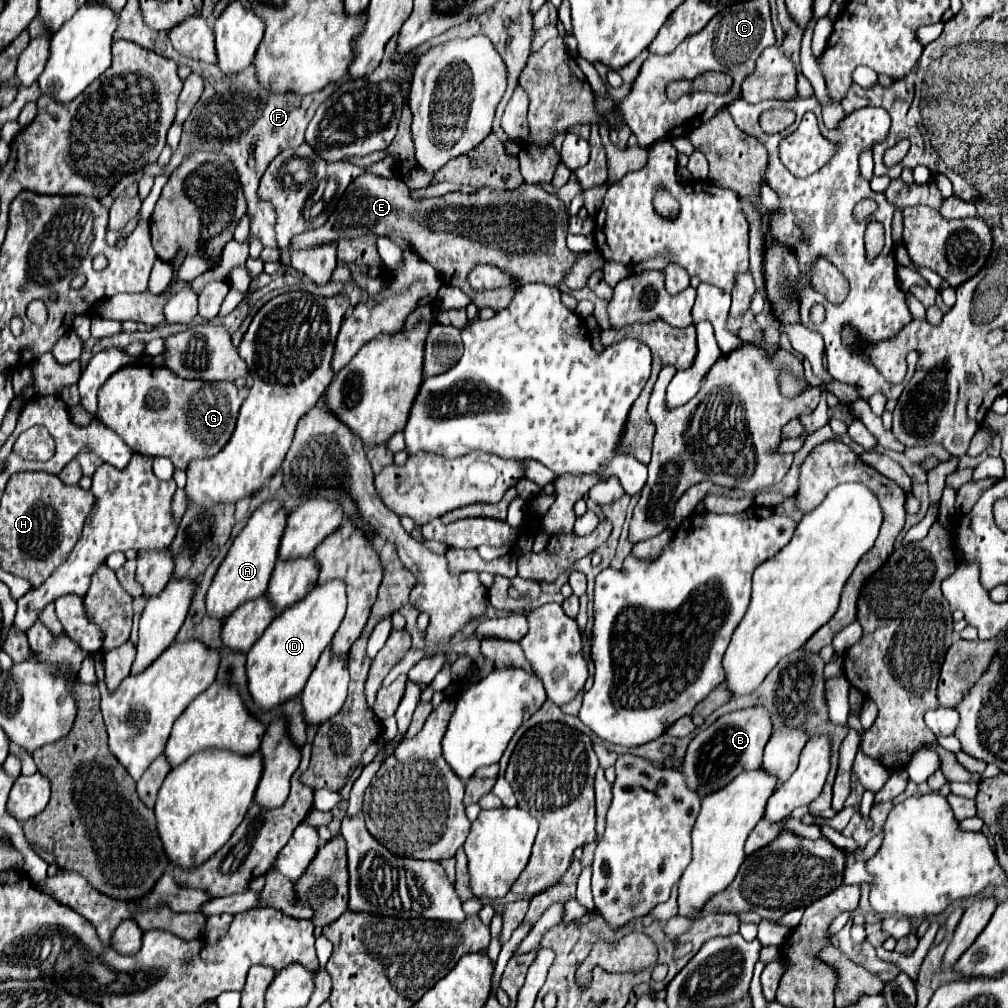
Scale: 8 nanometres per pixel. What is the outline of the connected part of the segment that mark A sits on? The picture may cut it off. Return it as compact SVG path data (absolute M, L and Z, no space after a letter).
M268 501L252 513L246 527L238 533L232 547L228 549L224 561L220 563L220 567L208 587L206 611L210 617L226 619L248 599L262 597L266 593L276 557L278 557L276 553L278 553L278 543L280 543L284 525L286 525L286 513L278 501Z

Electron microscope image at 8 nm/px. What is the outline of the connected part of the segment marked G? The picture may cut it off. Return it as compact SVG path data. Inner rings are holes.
M126 365L100 387L96 417L116 431L132 451L164 455L174 467L186 469L192 459L216 455L226 445L246 395L246 387L238 389L228 381L178 379L166 367Z

